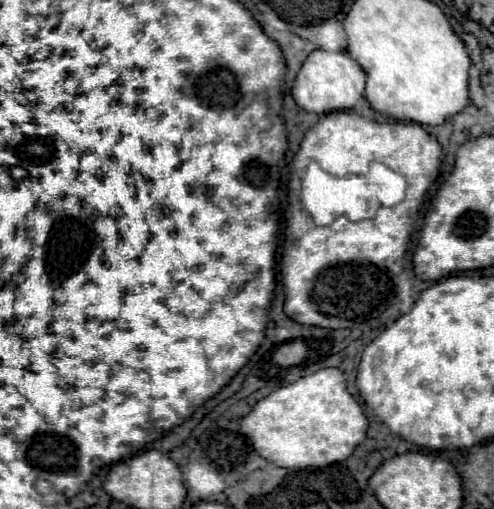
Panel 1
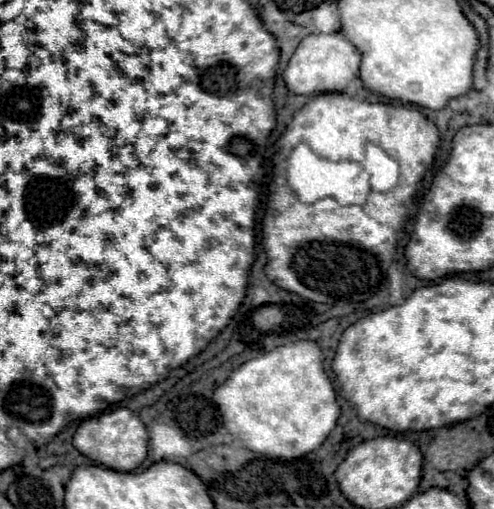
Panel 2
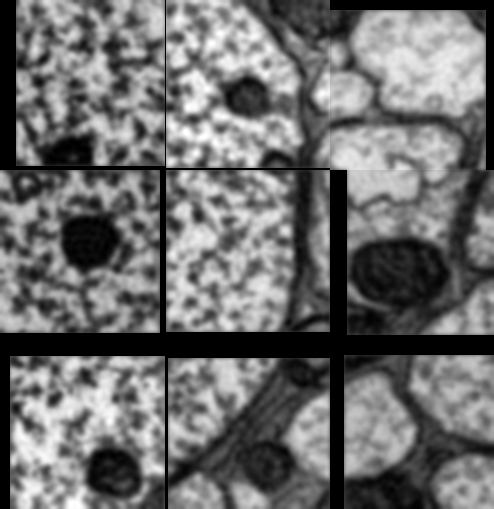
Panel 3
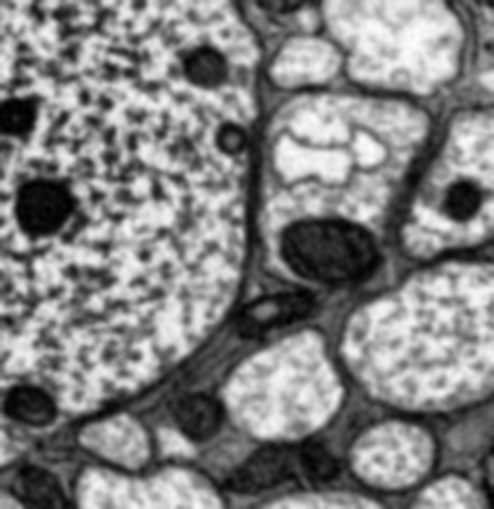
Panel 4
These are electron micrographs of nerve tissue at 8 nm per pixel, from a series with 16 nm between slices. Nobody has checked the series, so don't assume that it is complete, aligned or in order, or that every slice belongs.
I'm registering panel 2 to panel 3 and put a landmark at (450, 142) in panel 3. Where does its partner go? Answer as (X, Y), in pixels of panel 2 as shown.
(425, 134)

